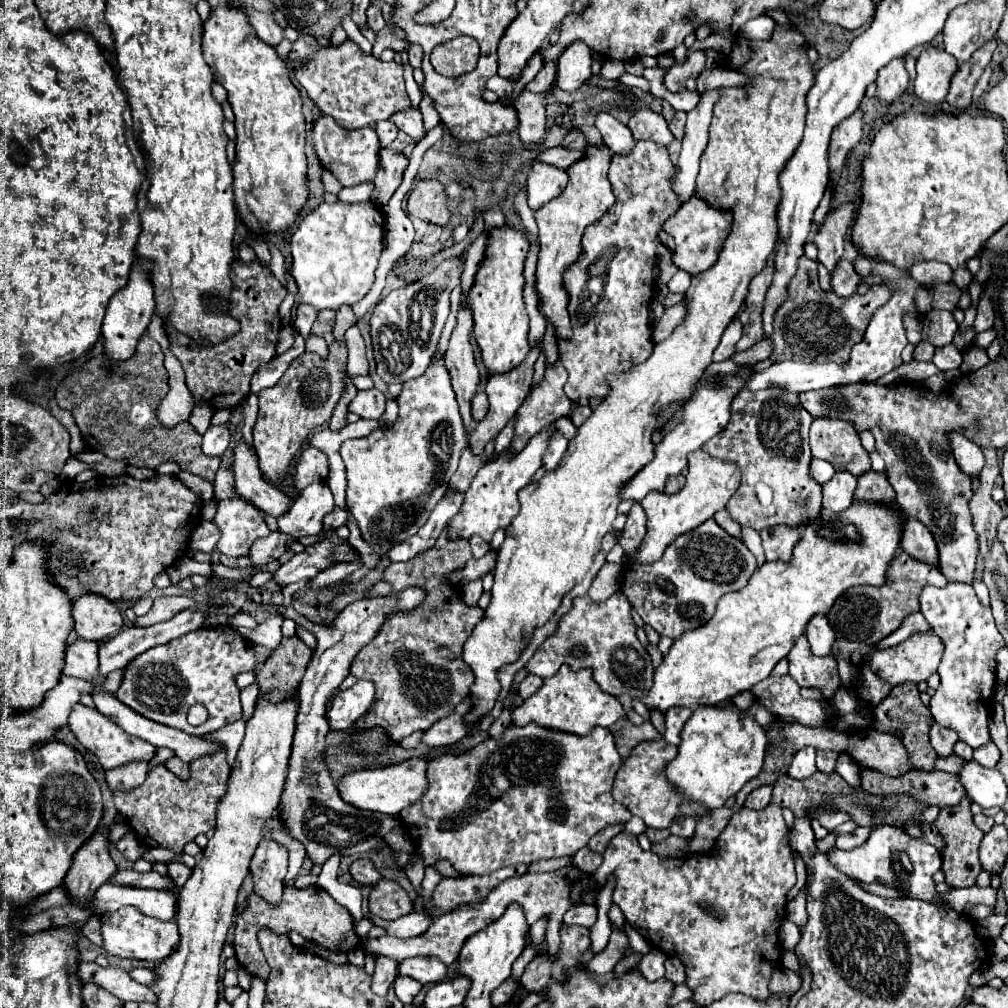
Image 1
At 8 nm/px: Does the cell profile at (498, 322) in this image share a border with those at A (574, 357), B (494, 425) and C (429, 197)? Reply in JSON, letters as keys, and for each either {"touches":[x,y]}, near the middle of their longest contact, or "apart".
{"A":"apart","B":{"touches":[516,365]},"C":"apart"}

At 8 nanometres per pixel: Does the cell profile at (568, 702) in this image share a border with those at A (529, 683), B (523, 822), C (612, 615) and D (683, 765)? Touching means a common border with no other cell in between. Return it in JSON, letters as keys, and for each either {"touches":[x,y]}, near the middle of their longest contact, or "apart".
{"A":{"touches":[536,691]},"B":{"touches":[559,729]},"C":{"touches":[582,669]},"D":"apart"}

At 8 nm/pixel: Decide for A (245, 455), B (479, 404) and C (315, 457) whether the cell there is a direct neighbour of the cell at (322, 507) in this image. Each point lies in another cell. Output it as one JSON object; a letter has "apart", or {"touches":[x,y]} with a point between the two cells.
{"A":{"touches":[286,511]},"B":"apart","C":{"touches":[311,483]}}

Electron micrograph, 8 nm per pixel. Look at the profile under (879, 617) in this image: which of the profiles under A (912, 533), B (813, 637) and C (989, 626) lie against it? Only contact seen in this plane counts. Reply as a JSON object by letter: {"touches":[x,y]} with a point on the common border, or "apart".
{"A":{"touches":[919,560]},"B":{"touches":[831,627]},"C":{"touches":[927,586]}}

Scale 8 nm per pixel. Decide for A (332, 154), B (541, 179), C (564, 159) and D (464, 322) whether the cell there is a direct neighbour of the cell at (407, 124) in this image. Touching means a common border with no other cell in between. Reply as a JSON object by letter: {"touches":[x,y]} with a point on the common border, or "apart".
{"A":"apart","B":"apart","C":"apart","D":"apart"}

